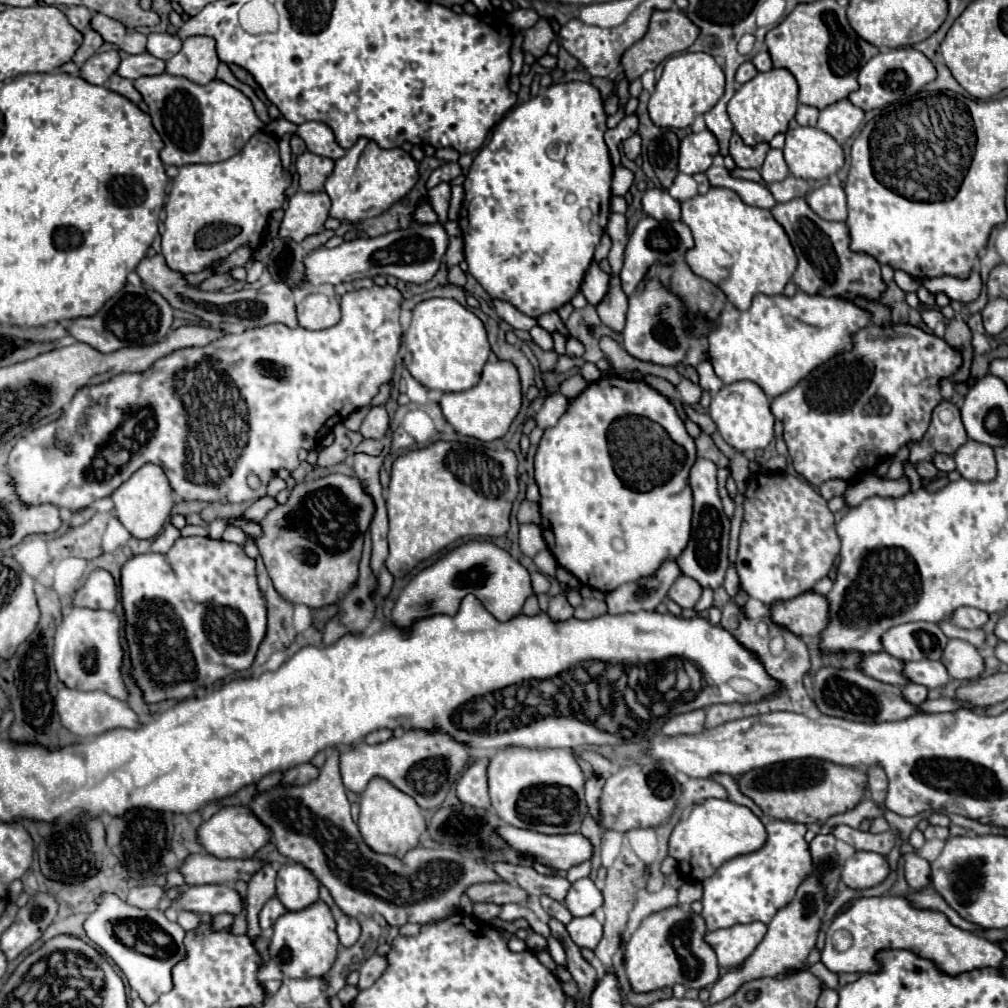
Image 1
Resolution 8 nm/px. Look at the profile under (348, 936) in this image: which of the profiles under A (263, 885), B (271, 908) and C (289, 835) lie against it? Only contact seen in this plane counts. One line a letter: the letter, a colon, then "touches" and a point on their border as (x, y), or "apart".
A: apart
B: apart
C: touches (347, 914)

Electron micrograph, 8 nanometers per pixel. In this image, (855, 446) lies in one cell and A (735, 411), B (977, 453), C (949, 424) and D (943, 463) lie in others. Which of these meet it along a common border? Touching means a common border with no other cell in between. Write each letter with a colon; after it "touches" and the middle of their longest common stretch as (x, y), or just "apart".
A: touches (771, 410)
B: apart
C: touches (929, 422)
D: apart

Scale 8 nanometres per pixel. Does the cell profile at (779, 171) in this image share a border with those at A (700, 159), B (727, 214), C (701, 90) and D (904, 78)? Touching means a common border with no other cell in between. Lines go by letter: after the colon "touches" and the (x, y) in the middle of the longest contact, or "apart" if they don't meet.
A: apart
B: apart
C: apart
D: apart

